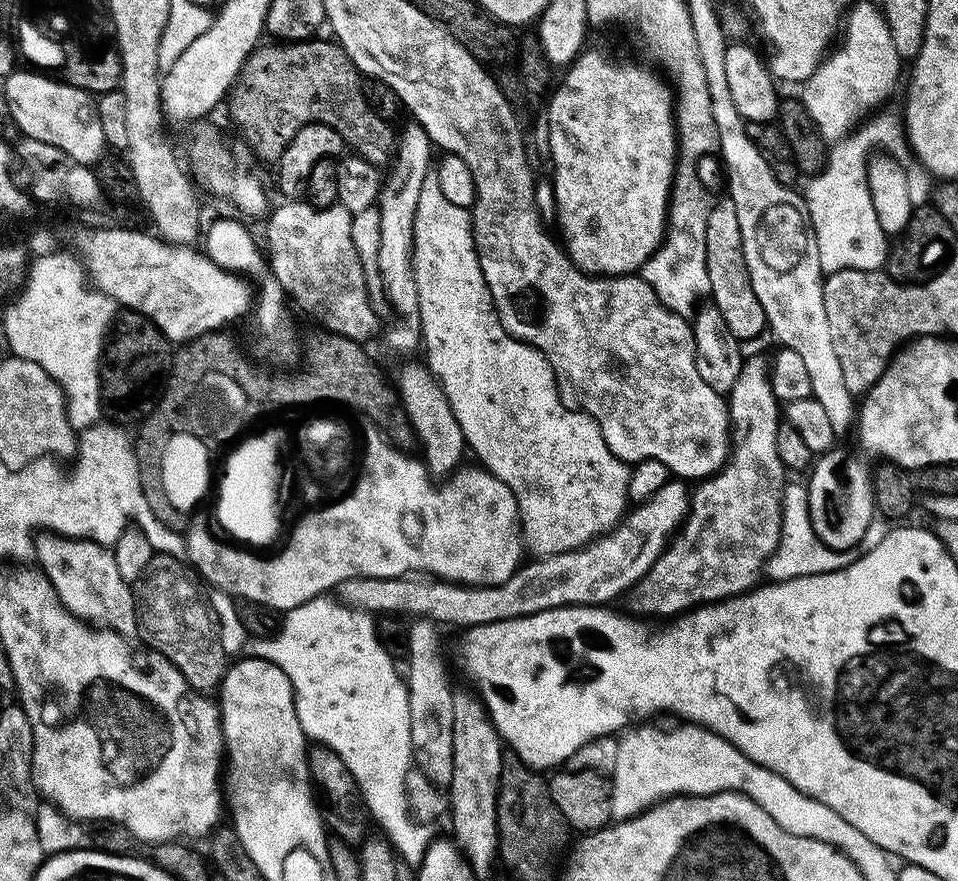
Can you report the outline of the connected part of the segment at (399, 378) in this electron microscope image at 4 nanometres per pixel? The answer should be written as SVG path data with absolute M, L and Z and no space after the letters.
M423 363L408 364L396 376L394 388L398 393L399 403L404 413L408 415L410 426L416 435L416 443L419 451L424 451L422 463L433 477L447 477L461 467L466 445L462 428L458 426L458 420L454 418L454 412L450 410L450 404L435 376L428 371Z

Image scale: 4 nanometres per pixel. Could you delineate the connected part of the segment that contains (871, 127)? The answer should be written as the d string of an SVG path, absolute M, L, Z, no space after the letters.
M883 112L869 115L859 127L843 136L841 140L835 141L827 153L824 167L809 179L812 181L805 188L802 188L803 200L808 210L814 238L817 240L819 261L824 274L842 270L878 272L888 263L890 238L884 233L882 226L878 226L878 214L874 214L874 202L868 189L868 162L877 150L888 150L884 148L896 148L902 144L905 134L901 117Z

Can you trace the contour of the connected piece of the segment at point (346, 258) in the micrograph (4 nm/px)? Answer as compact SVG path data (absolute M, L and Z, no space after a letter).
M280 202L276 209L272 212L272 217L268 220L268 248L266 244L266 259L271 267L274 278L284 288L284 295L293 305L297 304L304 312L309 312L314 319L317 320L317 325L323 326L329 332L339 332L340 335L350 338L351 340L358 340L361 342L368 342L368 339L376 332L376 316L372 304L365 291L365 281L363 279L356 280L355 272L358 272L359 259L356 254L356 247L350 238L350 226L352 225L352 213L348 212L340 205L335 203L330 208L317 208L315 204L307 202Z

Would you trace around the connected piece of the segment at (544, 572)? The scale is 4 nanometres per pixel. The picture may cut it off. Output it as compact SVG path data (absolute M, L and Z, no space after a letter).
M670 478L649 500L637 503L621 519L620 523L603 536L590 540L581 548L569 552L559 552L553 556L542 556L529 559L516 569L514 575L506 578L501 584L455 584L453 580L439 578L417 578L415 575L395 576L394 578L346 578L346 582L336 585L335 599L359 612L377 614L376 612L397 612L407 618L423 618L437 625L453 624L459 630L467 630L474 626L486 626L490 622L506 622L514 618L532 616L542 610L565 608L568 604L594 604L608 606L635 588L636 583L654 566L668 541L676 535L685 516L688 515L690 488L679 478Z

